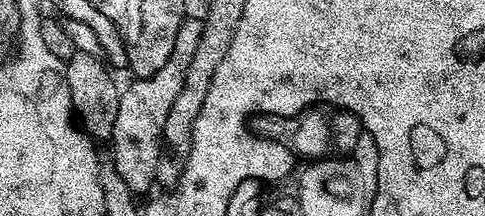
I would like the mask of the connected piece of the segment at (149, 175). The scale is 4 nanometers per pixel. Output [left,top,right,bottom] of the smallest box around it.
[111,16,204,195]

